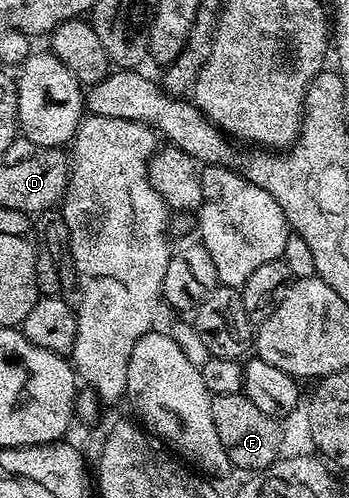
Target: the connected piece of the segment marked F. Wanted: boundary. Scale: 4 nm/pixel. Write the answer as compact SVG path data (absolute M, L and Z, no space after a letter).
M243 392L231 396L212 395L211 424L215 424L215 433L223 444L223 452L227 452L230 467L249 470L245 472L260 472L282 457L281 445L285 442L282 423L255 408L255 404L251 404Z

